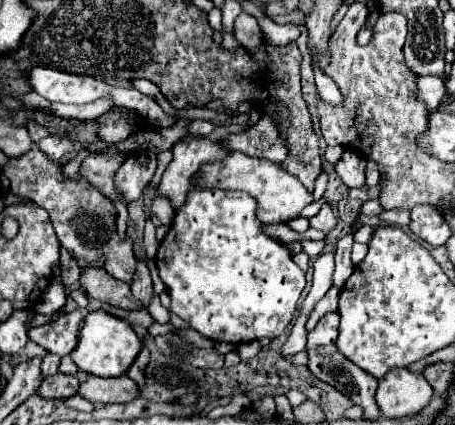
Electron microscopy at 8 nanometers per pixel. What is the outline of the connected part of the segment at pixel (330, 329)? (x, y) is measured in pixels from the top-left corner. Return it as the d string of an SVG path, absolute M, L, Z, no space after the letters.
M329 312L317 322L315 330L311 330L307 334L307 348L335 344L337 334L339 334L339 314L337 312Z

